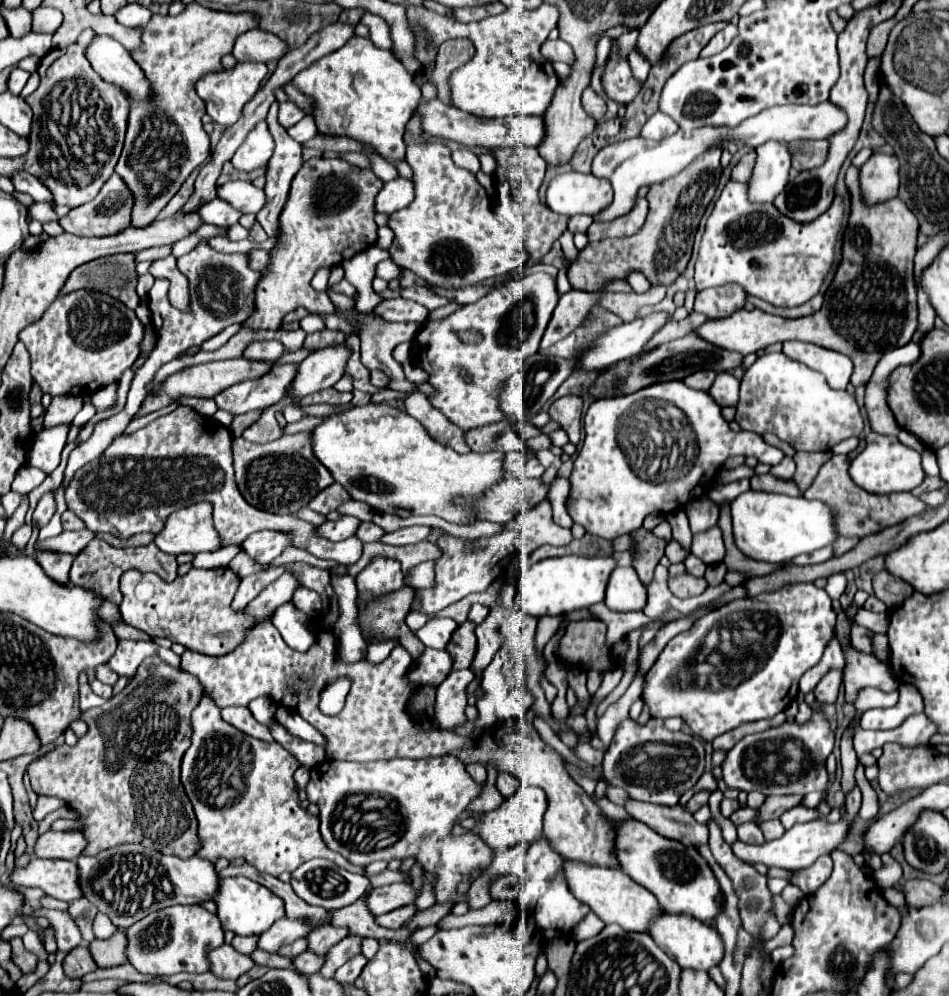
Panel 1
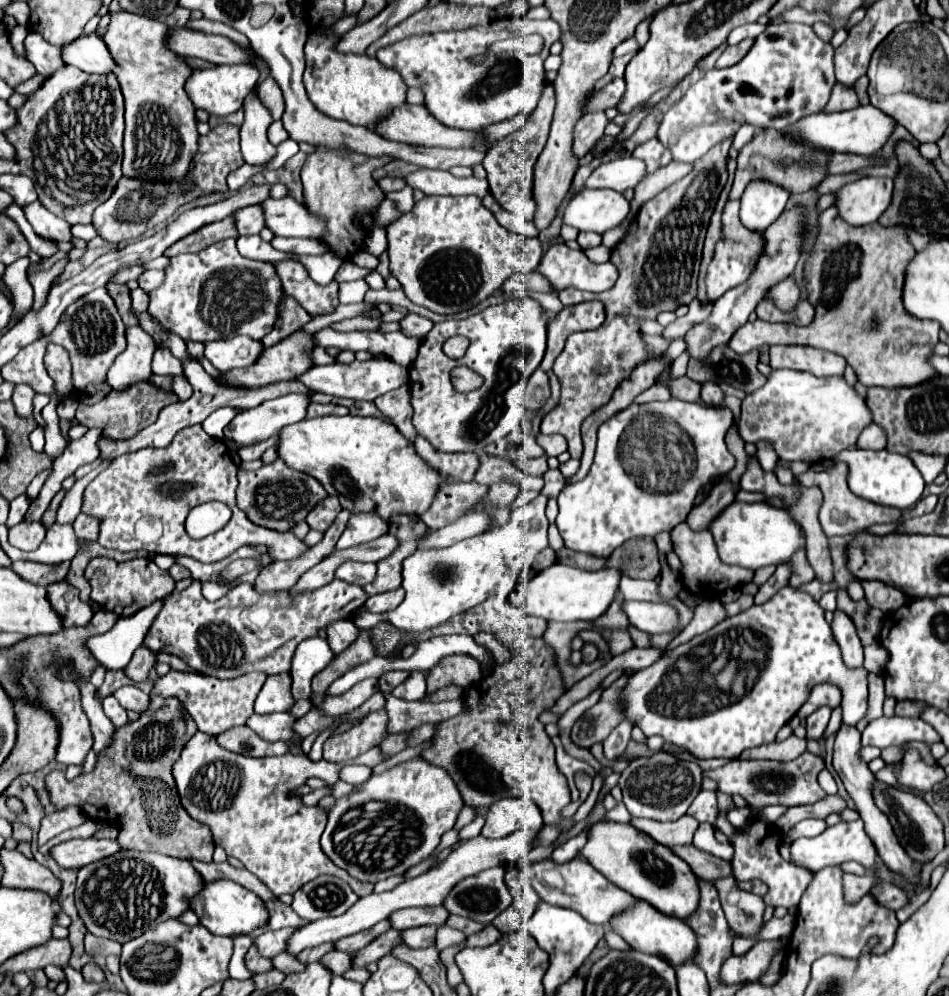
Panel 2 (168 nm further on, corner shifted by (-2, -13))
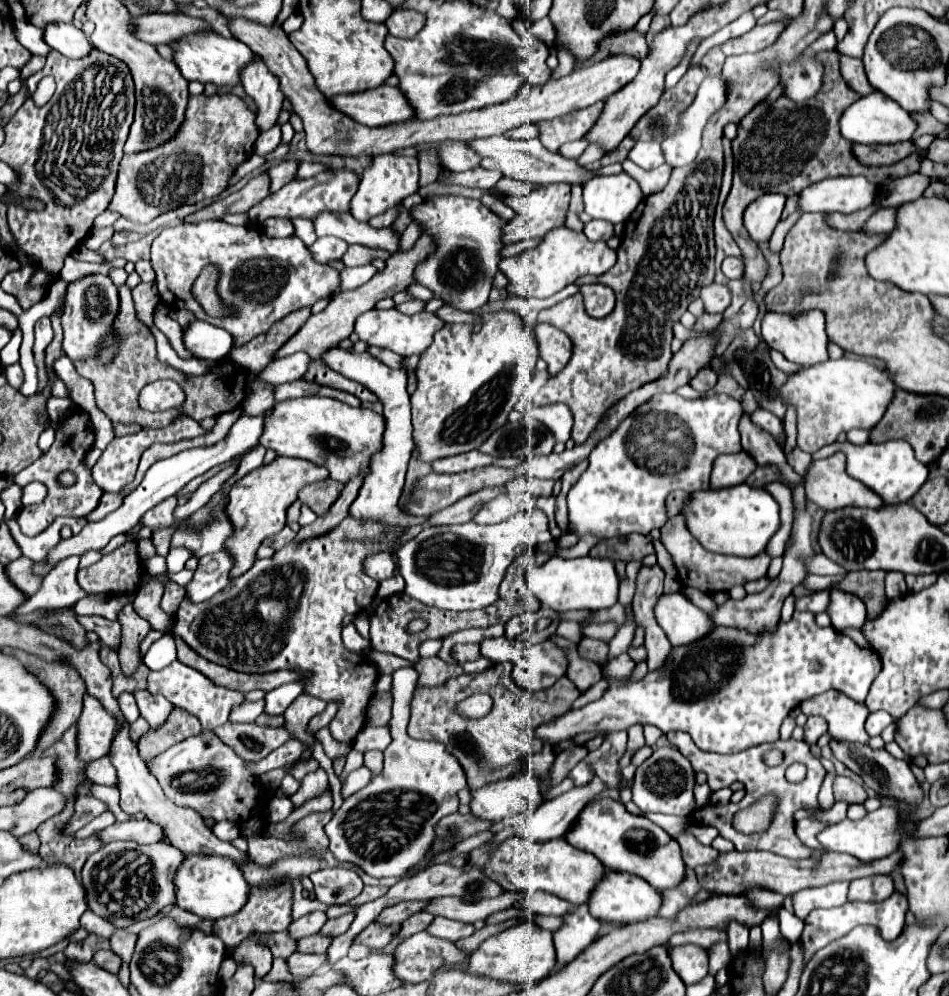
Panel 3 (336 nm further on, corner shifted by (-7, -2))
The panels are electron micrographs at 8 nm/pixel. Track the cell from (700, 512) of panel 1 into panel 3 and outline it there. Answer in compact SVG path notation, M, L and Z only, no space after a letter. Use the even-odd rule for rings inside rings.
M744 451L736 455L720 455L714 461L710 489L726 489L726 487L740 485L748 479L748 475L752 475L754 469L756 469L756 463Z

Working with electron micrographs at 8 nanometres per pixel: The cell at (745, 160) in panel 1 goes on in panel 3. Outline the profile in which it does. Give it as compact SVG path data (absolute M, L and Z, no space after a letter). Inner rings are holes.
M822 51L820 59L824 59L824 67L826 67L824 89L812 101L806 101L804 105L796 105L794 101L780 97L770 107L764 107L760 103L756 109L752 109L748 117L744 117L744 121L740 121L738 137L732 141L734 183L724 203L724 223L742 251L742 257L746 263L744 279L748 283L762 283L768 275L768 261L764 259L764 253L760 251L758 243L746 233L746 227L742 223L744 209L758 195L768 193L768 191L776 191L784 195L800 193L804 187L816 181L822 181L826 177L846 175L846 169L850 175L868 173L872 181L884 181L884 185L888 185L896 177L916 173L920 159L922 159L918 153L914 153L906 157L904 161L898 161L896 165L888 165L888 167L860 165L852 155L852 143L844 141L838 129L840 113L848 109L848 105L858 101L860 95L844 81L840 73L838 51Z

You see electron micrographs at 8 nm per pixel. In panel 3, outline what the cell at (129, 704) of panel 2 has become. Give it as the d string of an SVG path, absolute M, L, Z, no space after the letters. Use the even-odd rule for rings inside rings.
M136 689L132 695L140 707L140 715L148 721L150 727L162 725L166 721L168 713L172 711L172 703L168 699L154 695L148 689Z

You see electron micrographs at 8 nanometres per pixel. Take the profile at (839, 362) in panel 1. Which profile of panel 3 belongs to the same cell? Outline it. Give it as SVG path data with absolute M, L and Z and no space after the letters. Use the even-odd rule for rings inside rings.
M812 311L804 317L792 319L780 313L766 313L762 319L762 337L770 349L780 351L788 361L798 363L802 367L810 367L822 361L828 361L828 335L826 335L826 321L824 313Z

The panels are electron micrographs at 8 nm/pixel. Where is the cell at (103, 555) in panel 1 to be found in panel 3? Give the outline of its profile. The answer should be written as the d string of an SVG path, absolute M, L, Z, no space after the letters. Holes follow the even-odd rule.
M134 541L124 543L98 563L78 571L78 583L86 593L106 593L112 597L132 595L144 577L144 565Z

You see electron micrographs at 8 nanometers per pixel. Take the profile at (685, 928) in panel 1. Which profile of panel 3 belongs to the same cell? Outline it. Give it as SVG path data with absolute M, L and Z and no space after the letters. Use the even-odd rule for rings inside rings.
M608 871L608 877L604 877L604 881L600 881L600 889L596 889L596 893L592 893L592 901L588 901L588 907L596 919L620 923L622 927L626 927L632 923L640 923L640 921L658 917L658 911L662 907L662 895L656 889L652 889L642 877L636 877L630 873L626 875L626 873Z

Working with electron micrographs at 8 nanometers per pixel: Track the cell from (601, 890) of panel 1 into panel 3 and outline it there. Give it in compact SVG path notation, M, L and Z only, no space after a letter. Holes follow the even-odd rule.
M510 837L502 841L502 845L490 855L484 853L484 849L470 851L470 859L476 857L476 861L484 861L488 865L488 873L504 885L506 891L546 891L552 893L564 901L570 901L574 905L586 903L596 889L596 885L604 879L606 867L586 851L580 851L572 847L566 839L556 839L548 843L532 843L532 841L520 841L518 837Z

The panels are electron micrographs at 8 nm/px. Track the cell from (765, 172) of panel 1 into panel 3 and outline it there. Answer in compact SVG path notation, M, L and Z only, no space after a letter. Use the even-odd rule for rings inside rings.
M764 193L754 199L744 211L744 227L754 241L768 241L780 221L786 197L782 193Z

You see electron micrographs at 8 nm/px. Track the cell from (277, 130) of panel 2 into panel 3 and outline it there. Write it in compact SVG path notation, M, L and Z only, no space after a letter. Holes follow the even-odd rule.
M276 123L272 129L264 131L258 135L256 143L254 143L254 153L256 155L268 155L272 153L278 145L282 143L282 131L280 131L280 125Z

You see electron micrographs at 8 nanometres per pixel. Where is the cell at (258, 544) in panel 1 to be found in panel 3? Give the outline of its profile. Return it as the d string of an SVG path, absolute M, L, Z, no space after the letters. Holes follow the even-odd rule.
M228 551L206 555L198 561L198 569L194 573L194 579L186 585L186 595L200 603L222 591L226 585L230 585L230 571L234 567L234 559Z

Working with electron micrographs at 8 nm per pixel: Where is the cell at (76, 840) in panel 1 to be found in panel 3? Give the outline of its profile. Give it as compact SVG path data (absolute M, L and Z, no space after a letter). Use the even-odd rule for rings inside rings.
M140 819L140 821L124 821L124 823L114 823L102 831L96 831L94 837L98 837L102 841L102 845L110 843L110 841L136 841L136 843L156 843L160 839L164 839L164 833L158 825Z

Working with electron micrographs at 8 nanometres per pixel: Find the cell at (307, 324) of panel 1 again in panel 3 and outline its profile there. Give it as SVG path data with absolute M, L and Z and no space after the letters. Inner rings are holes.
M372 309L368 313L362 313L356 323L354 323L354 333L360 337L360 341L368 343L368 345L378 345L378 347L386 347L402 357L406 355L420 355L422 351L428 349L428 345L432 343L432 337L438 329L442 329L444 323L438 321L438 317L434 313L416 313L416 315L404 315L396 309L390 309L390 311L378 311L378 309Z

